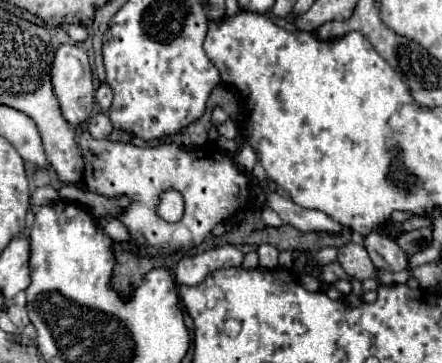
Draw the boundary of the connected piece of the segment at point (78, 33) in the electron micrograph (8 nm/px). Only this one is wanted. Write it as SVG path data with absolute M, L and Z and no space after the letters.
M66 25L66 31L68 31L70 39L76 43L82 43L88 39L88 29L84 25Z

